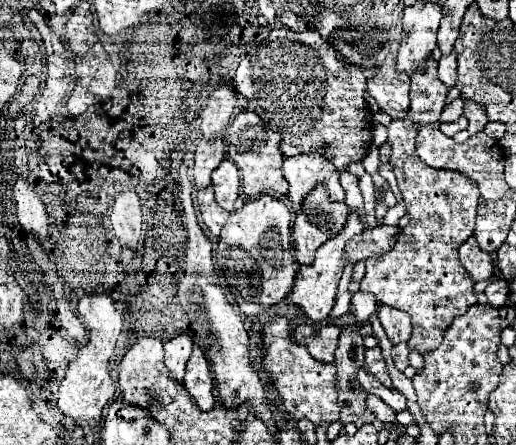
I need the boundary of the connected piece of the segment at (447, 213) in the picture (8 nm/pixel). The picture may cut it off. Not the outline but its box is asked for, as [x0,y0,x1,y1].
[360,56,478,354]

